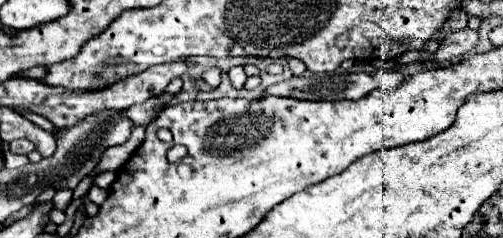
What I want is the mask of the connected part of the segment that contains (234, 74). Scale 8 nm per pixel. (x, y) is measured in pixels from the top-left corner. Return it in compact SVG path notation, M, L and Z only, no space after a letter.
M243 66L232 67L228 72L228 76L231 80L232 85L236 89L242 89L244 87L244 84L245 84L246 79L247 79L247 75L244 71Z

